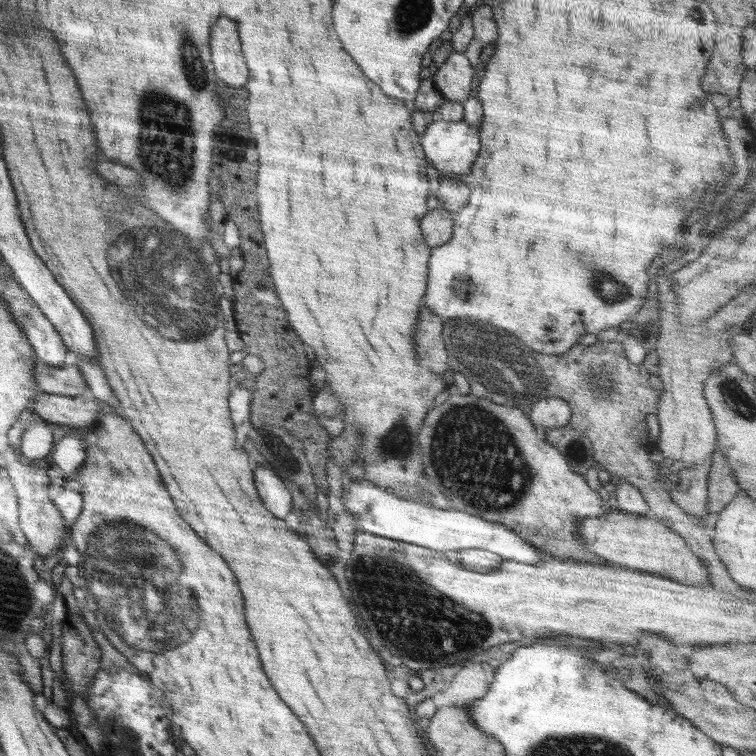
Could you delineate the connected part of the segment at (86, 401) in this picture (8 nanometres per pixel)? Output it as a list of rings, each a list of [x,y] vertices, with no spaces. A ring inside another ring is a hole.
[[[42,392],[34,398],[30,412],[35,412],[44,420],[57,425],[69,425],[75,428],[91,426],[98,420],[104,402],[93,395],[64,396]]]

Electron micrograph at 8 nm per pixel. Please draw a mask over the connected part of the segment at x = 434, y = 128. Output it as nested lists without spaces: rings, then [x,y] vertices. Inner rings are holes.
[[[438,118],[432,121],[421,136],[421,146],[427,163],[431,162],[440,174],[469,175],[481,150],[478,132],[478,128],[466,123],[463,118],[460,121],[444,121]]]

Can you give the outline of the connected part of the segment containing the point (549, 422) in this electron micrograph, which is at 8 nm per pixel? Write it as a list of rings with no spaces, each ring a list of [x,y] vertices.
[[[560,397],[542,398],[538,404],[534,404],[529,416],[534,426],[540,424],[546,429],[558,428],[568,424],[572,407]]]

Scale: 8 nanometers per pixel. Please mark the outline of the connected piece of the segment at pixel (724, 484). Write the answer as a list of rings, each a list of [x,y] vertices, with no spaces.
[[[720,448],[712,454],[712,468],[708,478],[708,513],[719,513],[736,495],[739,486],[731,476],[731,465],[720,452]]]

